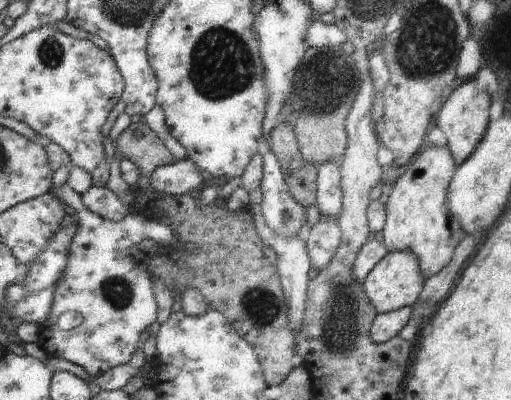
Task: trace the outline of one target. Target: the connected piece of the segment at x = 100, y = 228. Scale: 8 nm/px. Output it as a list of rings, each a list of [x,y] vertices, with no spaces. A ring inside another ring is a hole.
[[[67,182],[57,190],[57,198],[73,208],[77,231],[68,251],[64,272],[55,284],[50,312],[47,319],[38,324],[42,328],[40,328],[37,342],[50,357],[66,359],[77,364],[92,376],[102,376],[111,368],[125,365],[130,360],[130,356],[139,348],[142,332],[157,320],[158,307],[149,277],[148,257],[138,250],[138,244],[144,236],[134,236],[132,232],[166,232],[170,230],[170,227],[160,221],[149,220],[142,215],[130,213],[118,222],[98,216],[84,206],[81,196],[70,188]],[[64,312],[81,314],[84,318],[82,324],[70,330],[63,330],[57,322],[60,314]]]

